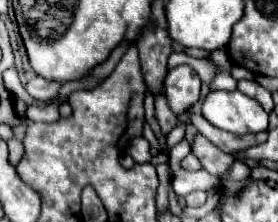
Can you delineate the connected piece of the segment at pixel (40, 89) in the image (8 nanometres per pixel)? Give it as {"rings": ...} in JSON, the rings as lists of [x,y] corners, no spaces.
{"rings":[[[36,76],[32,78],[28,84],[26,84],[26,90],[32,98],[38,98],[38,100],[52,100],[58,96],[62,84],[60,82],[50,82],[42,76]]]}

